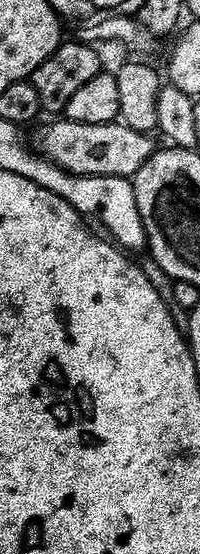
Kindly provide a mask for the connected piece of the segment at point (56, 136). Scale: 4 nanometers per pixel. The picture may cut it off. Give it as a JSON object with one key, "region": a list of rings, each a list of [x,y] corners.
{"region":[[[54,118],[47,128],[38,132],[36,148],[47,160],[77,176],[125,176],[132,178],[144,162],[156,151],[154,136],[149,132],[132,130],[121,122],[85,124],[65,118]]]}

